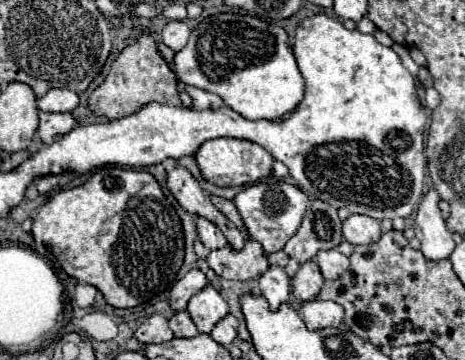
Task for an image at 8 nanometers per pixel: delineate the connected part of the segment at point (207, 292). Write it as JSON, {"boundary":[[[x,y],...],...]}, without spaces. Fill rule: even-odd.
{"boundary":[[[209,284],[189,300],[187,312],[191,314],[199,332],[211,332],[211,328],[229,312],[229,308],[223,296]]]}

